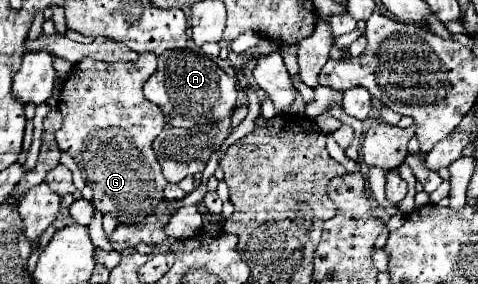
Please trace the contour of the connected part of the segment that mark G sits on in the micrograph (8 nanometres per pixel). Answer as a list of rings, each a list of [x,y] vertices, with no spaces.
[[[142,53],[138,63],[104,63],[86,57],[78,63],[78,73],[74,73],[62,87],[58,99],[58,111],[64,117],[60,131],[56,131],[56,143],[62,151],[70,153],[82,171],[82,177],[88,185],[94,185],[92,205],[102,215],[116,215],[118,223],[140,223],[144,221],[156,205],[164,201],[164,187],[168,181],[164,179],[160,165],[152,151],[152,141],[158,137],[166,119],[162,117],[160,107],[150,103],[144,93],[144,81],[156,71],[156,55]]]

